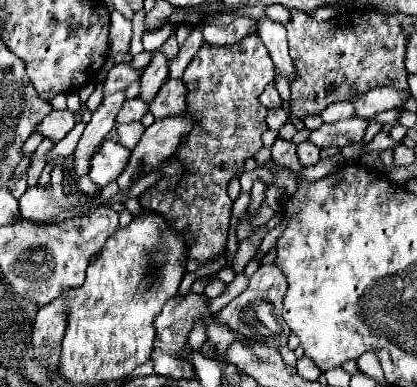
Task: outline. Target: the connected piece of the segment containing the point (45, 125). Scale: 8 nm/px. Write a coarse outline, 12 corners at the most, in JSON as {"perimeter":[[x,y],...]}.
{"perimeter":[[51,111],[35,127],[43,139],[61,141],[75,127],[73,113]]}

